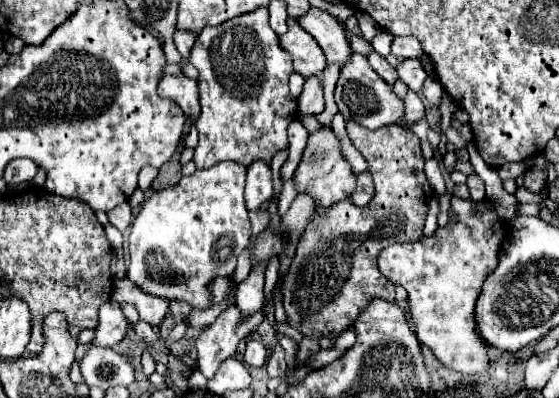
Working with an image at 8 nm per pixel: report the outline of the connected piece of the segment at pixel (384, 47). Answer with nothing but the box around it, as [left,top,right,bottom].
[372,30,394,56]

